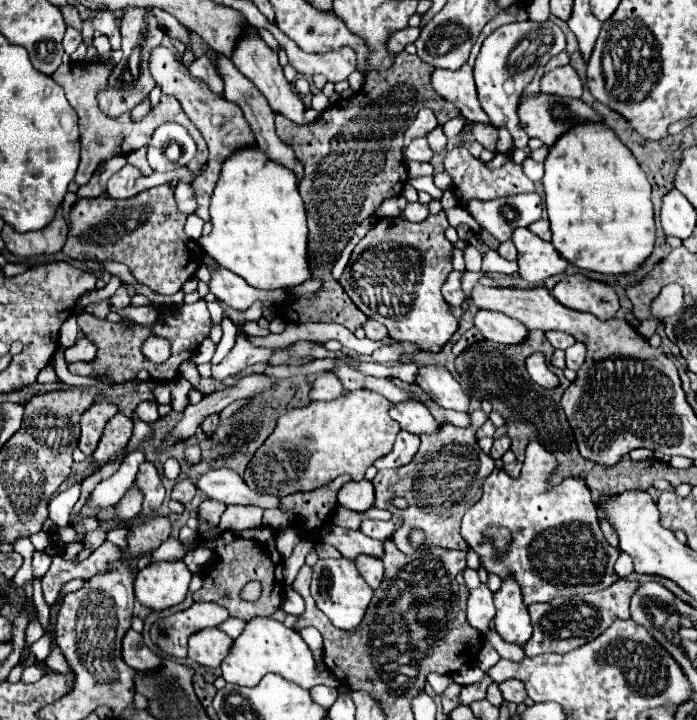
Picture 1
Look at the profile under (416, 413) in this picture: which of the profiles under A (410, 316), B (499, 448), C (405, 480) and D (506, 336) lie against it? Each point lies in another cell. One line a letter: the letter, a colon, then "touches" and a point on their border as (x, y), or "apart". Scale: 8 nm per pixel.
A: apart
B: apart
C: touches (432, 432)
D: apart

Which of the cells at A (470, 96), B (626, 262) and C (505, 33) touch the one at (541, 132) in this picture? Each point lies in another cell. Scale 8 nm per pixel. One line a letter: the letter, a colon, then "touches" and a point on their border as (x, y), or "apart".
A: apart
B: touches (574, 126)
C: touches (519, 121)

